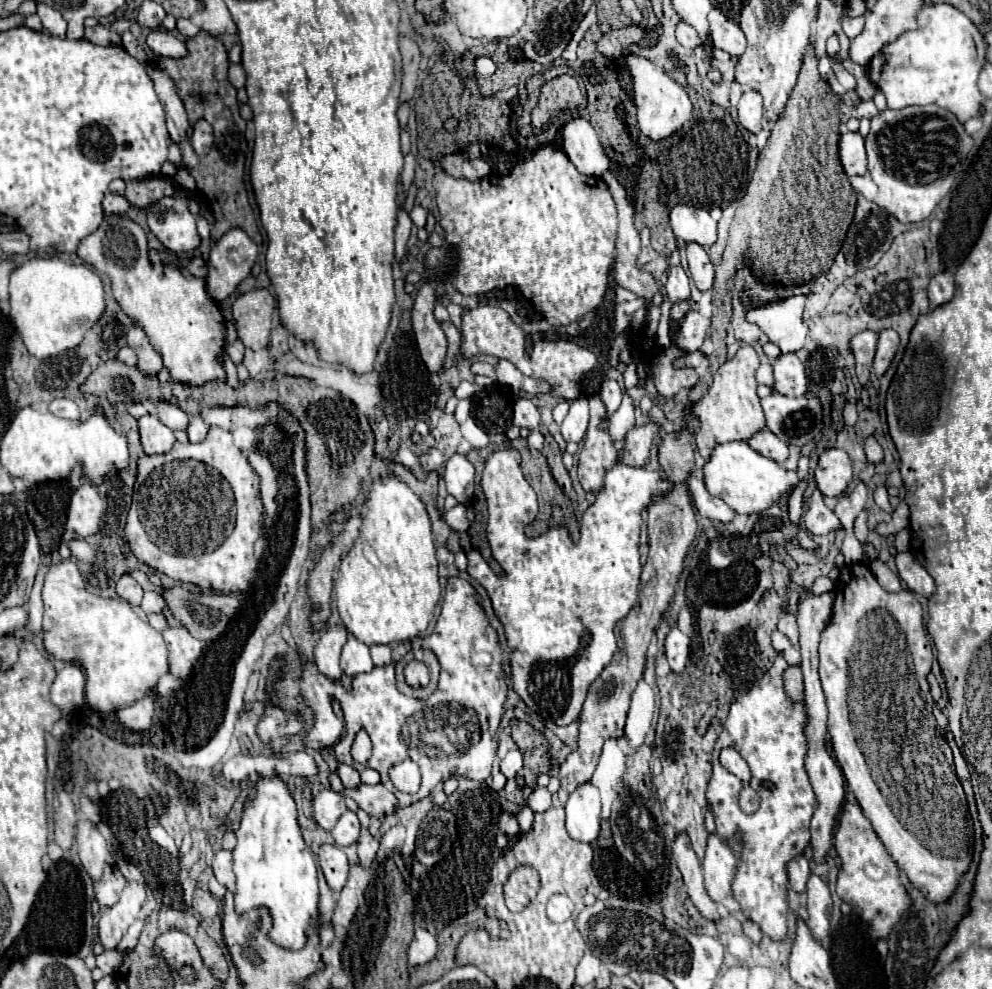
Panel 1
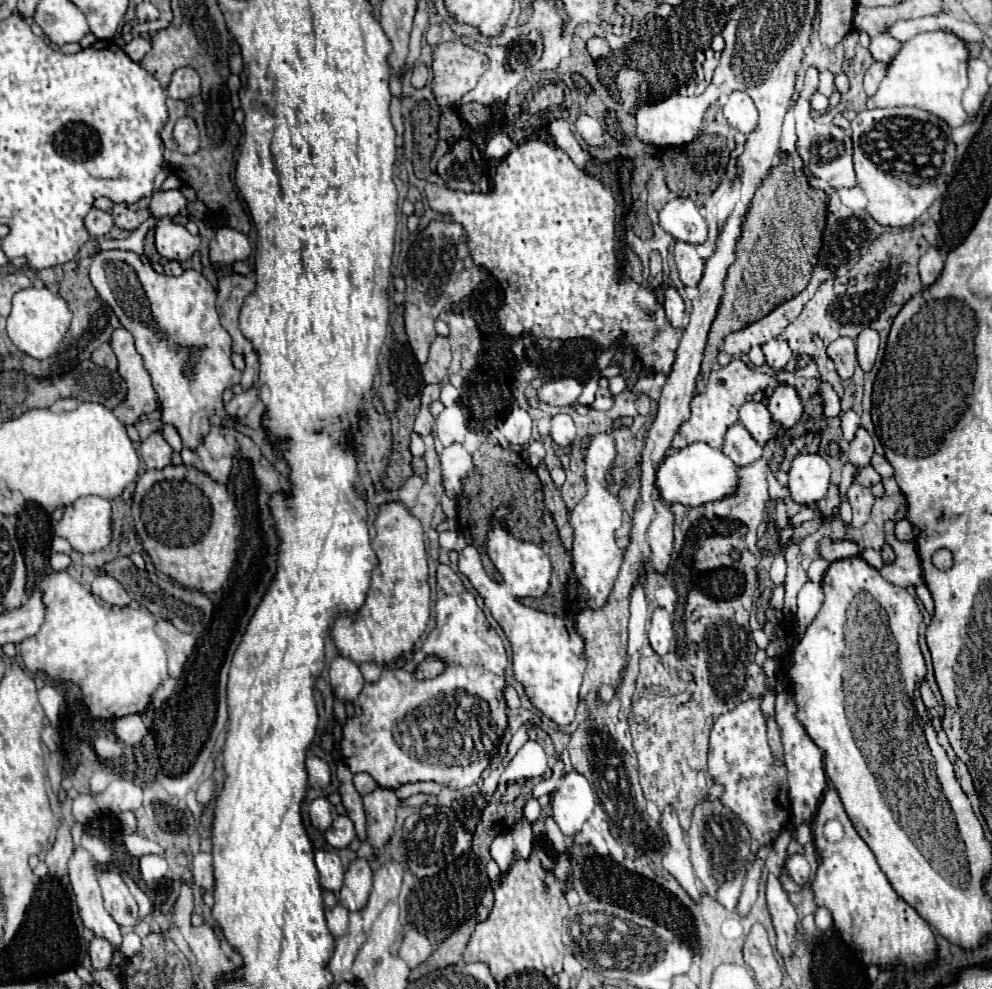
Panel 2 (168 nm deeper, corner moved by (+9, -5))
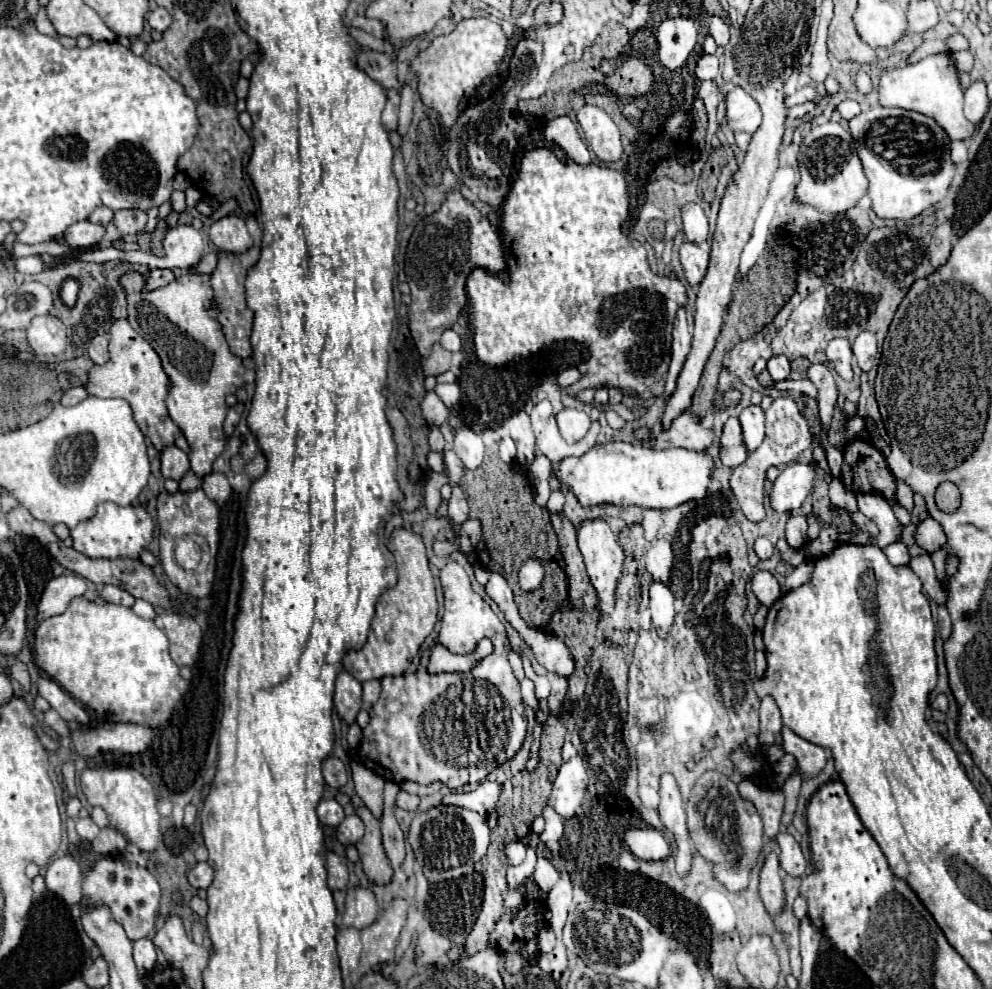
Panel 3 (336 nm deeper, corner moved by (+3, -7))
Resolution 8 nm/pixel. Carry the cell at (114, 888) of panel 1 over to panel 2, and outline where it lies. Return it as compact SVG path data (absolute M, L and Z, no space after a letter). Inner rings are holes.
M102 871L98 875L98 883L102 887L102 895L106 901L108 913L120 927L134 927L140 921L138 903L126 885L126 881L116 871Z

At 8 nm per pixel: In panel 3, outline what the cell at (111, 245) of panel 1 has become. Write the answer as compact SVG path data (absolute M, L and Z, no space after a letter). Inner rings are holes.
M126 271L118 277L118 283L126 293L128 321L152 345L162 361L162 367L170 379L166 395L170 417L182 429L192 447L192 471L198 477L204 477L212 471L214 459L224 449L226 435L222 425L228 413L224 399L228 393L236 393L244 385L244 365L242 359L232 355L226 345L218 323L220 311L214 303L210 275L190 271L154 291L144 289L146 279L148 277L140 271Z

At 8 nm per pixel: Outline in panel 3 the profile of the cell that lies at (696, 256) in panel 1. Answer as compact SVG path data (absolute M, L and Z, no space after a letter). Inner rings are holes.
M684 241L680 247L680 261L686 273L686 279L690 285L698 285L708 269L708 251L704 251L700 245Z

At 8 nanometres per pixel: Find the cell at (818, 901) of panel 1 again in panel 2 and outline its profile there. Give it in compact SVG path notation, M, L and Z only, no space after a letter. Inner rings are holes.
M798 853L788 855L786 861L784 861L784 869L782 869L782 871L784 871L794 883L798 883L798 885L802 885L802 887L808 885L810 865L808 865L808 861L806 861L802 855L798 855Z

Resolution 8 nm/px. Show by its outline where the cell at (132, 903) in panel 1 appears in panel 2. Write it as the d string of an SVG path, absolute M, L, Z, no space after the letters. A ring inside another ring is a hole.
M94 937L90 943L90 959L92 959L92 969L108 969L110 959L112 959L112 945L104 939Z

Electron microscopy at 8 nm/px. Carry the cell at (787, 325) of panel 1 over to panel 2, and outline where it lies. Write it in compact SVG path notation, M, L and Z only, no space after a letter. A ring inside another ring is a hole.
M780 337L768 341L768 343L762 347L762 351L764 351L764 357L766 357L766 365L768 365L770 369L774 369L774 371L784 371L786 363L788 363L790 357L792 357L792 351L790 351L788 343L786 343L784 339L780 339Z

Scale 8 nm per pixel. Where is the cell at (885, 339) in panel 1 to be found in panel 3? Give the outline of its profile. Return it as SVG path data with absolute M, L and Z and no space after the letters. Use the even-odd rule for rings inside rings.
M862 331L856 337L852 351L854 351L854 357L858 361L858 367L862 371L870 371L876 363L876 335L872 335L870 331Z

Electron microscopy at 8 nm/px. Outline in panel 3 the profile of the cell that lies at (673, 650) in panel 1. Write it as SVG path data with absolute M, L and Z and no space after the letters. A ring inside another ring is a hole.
M652 583L650 585L650 615L652 623L662 639L670 635L672 623L674 623L674 595L668 585L664 583Z

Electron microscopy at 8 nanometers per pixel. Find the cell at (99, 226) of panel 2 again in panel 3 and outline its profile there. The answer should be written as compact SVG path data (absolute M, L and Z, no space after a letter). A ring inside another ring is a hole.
M86 219L86 221L74 223L68 229L68 239L64 239L62 245L72 245L72 247L78 247L78 249L90 249L92 245L100 243L104 233L106 233L104 225L92 223L92 221Z

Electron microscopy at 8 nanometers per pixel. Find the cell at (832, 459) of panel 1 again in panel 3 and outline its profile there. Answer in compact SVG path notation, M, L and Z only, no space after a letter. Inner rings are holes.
M790 463L780 477L774 481L770 505L776 511L796 511L812 495L816 487L816 471L812 465L804 463Z

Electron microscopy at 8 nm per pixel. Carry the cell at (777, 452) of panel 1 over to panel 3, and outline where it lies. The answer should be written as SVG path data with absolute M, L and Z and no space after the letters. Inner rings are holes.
M730 417L724 425L724 433L720 439L720 459L726 467L738 467L748 459L748 449L742 437L742 427L738 417Z

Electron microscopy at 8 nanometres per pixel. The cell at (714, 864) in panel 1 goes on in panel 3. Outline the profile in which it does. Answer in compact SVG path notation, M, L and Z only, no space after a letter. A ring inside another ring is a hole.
M706 771L692 789L686 813L694 847L712 865L714 879L732 893L744 891L748 887L750 871L762 851L762 819L754 805L738 795L736 783L728 777L716 771Z

